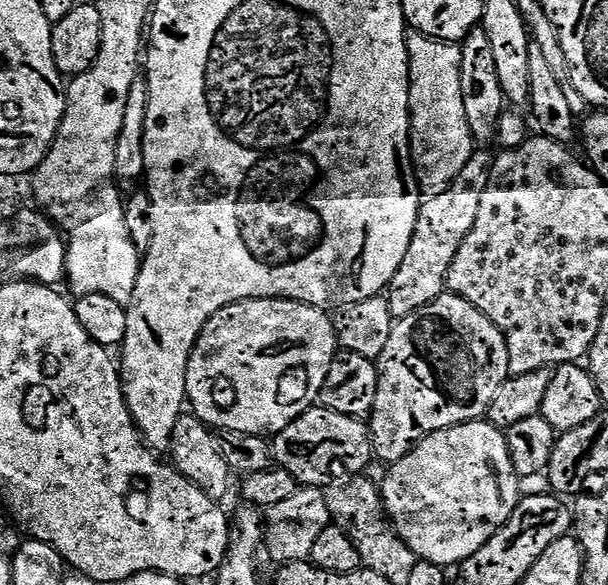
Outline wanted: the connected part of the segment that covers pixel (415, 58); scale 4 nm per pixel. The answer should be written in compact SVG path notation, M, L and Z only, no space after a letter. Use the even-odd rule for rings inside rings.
M411 32L407 36L405 45L408 47L410 56L410 95L408 98L408 108L410 110L410 136L408 138L408 148L414 162L414 174L418 176L418 187L427 198L435 197L449 189L452 182L464 171L468 159L476 152L476 142L470 134L470 124L464 115L464 95L462 94L462 45L453 41L437 41L435 37L429 37L423 33Z

